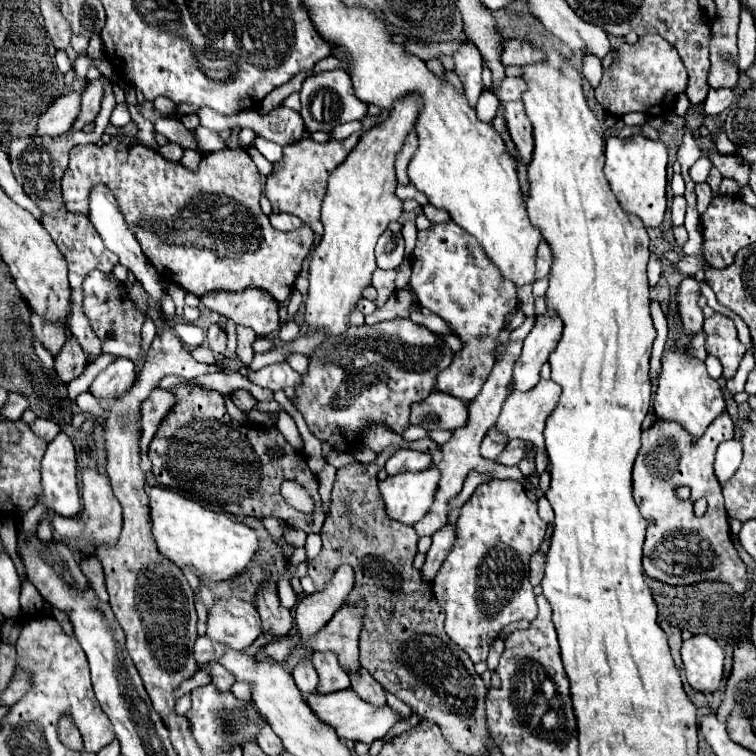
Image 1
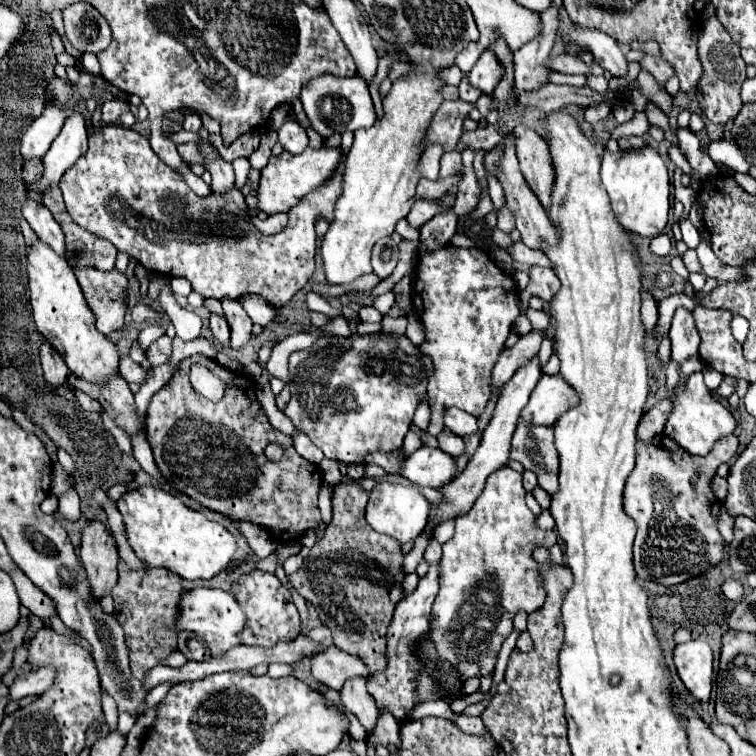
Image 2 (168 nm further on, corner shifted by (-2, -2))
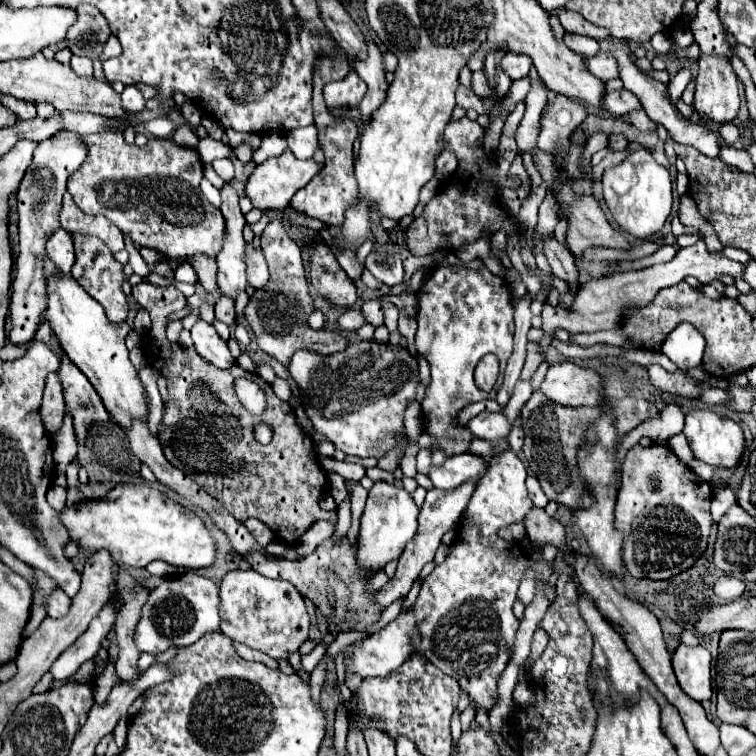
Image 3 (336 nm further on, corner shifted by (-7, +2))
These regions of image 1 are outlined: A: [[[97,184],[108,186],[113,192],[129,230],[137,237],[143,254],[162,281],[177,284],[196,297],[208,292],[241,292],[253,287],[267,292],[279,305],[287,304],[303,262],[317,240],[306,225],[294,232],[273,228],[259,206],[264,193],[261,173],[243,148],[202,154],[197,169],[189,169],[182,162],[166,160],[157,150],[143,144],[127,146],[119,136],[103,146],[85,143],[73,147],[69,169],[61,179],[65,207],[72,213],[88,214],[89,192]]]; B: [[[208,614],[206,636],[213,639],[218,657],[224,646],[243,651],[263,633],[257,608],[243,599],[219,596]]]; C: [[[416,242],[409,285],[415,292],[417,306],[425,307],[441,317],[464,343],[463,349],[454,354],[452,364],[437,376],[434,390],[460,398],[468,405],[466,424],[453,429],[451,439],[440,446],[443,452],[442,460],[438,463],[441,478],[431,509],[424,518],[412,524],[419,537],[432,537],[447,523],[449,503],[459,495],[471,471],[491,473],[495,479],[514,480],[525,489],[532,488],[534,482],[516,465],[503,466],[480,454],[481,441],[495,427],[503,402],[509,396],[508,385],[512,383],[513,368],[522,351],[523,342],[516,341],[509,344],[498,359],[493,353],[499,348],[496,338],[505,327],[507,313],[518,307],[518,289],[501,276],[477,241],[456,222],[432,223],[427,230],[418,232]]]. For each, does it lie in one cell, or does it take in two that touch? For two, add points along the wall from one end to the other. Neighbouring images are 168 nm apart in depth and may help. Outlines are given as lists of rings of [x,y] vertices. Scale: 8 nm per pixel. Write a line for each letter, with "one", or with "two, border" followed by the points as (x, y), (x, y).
A: one
B: one
C: two, border (497, 359), (476, 395), (467, 402)

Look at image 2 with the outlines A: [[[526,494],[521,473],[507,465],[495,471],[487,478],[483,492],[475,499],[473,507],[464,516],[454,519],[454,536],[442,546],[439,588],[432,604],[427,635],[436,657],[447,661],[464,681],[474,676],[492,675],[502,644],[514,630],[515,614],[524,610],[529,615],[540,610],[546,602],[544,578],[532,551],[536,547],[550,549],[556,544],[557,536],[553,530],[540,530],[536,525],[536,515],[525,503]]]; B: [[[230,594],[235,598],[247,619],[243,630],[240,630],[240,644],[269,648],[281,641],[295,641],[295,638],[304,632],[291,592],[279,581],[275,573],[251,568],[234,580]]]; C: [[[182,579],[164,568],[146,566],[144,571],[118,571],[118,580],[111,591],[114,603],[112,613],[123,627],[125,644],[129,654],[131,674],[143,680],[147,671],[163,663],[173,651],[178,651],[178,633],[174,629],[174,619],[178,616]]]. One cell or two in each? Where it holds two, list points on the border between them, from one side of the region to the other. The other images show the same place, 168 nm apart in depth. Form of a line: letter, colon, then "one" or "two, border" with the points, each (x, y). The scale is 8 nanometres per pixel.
A: one
B: one
C: one

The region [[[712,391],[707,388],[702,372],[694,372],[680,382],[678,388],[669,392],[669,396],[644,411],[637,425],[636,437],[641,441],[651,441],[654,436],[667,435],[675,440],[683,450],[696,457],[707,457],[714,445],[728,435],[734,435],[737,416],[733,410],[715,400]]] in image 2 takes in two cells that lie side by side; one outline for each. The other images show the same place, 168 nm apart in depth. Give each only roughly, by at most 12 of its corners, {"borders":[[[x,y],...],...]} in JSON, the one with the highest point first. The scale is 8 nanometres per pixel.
{"borders":[[[702,372],[669,392],[663,435],[696,457],[734,435]],[[670,396],[644,411],[636,437],[651,441],[664,432],[674,403]]]}

